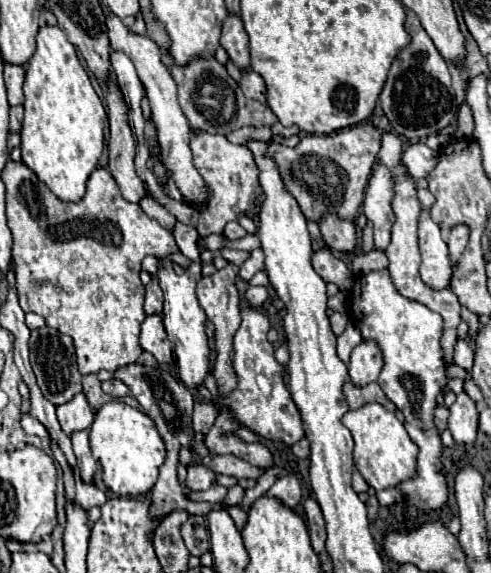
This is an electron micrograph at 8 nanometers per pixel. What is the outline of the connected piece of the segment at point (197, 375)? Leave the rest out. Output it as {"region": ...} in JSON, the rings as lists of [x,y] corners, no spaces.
{"region":[[[163,260],[161,270],[157,272],[159,284],[165,290],[165,306],[163,306],[163,322],[169,340],[173,342],[179,378],[189,388],[199,388],[205,384],[205,378],[211,374],[211,362],[209,362],[209,340],[205,334],[205,312],[197,302],[195,296],[195,284],[201,276],[201,264],[191,262],[189,268],[179,276],[173,272],[173,266],[169,260]]]}

